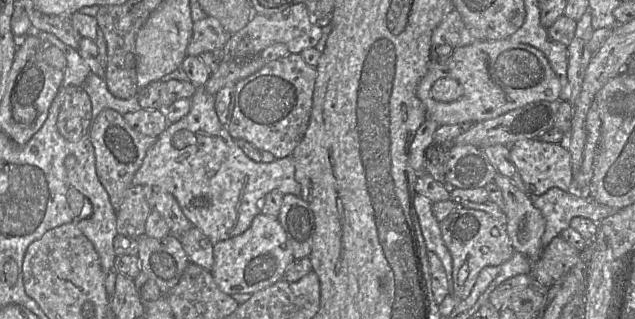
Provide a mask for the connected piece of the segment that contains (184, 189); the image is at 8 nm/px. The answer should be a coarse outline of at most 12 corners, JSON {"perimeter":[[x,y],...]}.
{"perimeter":[[197,87],[132,185],[171,193],[214,245],[272,190],[301,196],[292,156],[250,159]]}

